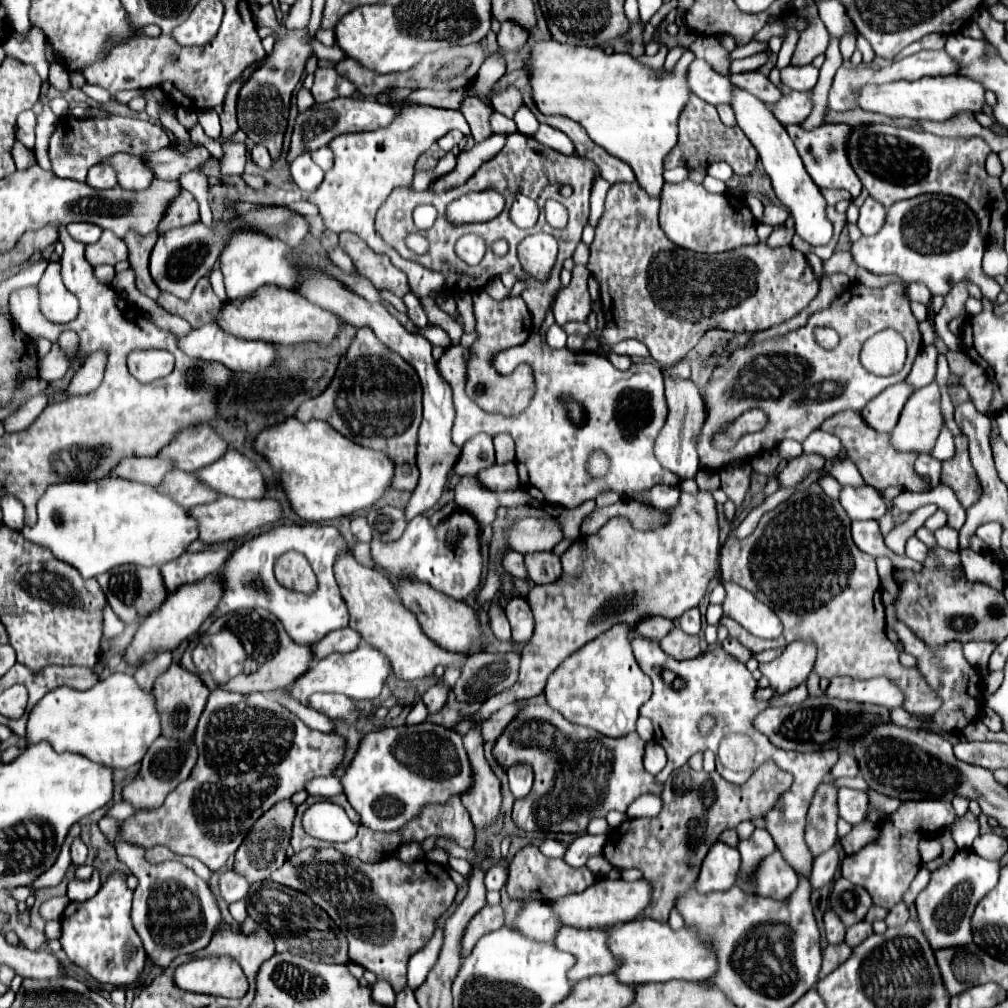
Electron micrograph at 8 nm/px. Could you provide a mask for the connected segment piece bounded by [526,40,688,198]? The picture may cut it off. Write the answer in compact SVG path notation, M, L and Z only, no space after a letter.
M556 40L536 42L526 62L536 108L544 116L564 116L578 122L592 142L626 162L634 170L640 188L654 198L662 196L662 164L678 140L678 114L688 102L686 66L688 50L670 74L664 68L654 72L626 52L608 56L602 48L560 44Z

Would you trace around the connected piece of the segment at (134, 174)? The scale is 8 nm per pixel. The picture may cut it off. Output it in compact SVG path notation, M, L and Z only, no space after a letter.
M112 154L112 168L116 170L118 186L126 190L144 190L152 182L152 174L140 156Z

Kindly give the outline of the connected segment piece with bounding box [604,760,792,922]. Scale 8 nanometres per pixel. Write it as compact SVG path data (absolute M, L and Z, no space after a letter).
M766 760L742 786L726 782L718 772L708 774L694 772L688 766L678 768L664 782L660 814L654 818L626 820L614 828L608 834L604 856L618 870L638 868L644 874L644 880L652 886L650 918L656 922L668 922L676 898L694 886L700 864L720 832L736 828L742 822L736 832L740 840L746 840L748 834L754 832L754 824L744 820L764 816L778 798L788 792L790 784L792 774L780 770L772 760Z

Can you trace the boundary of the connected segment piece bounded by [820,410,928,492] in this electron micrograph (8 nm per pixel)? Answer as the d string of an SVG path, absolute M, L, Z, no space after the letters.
M844 410L840 414L834 414L826 422L822 422L820 430L830 432L830 434L840 438L848 458L852 458L852 462L860 468L860 474L864 476L864 480L870 486L874 486L876 490L886 490L888 486L904 486L910 492L922 492L928 486L928 482L922 480L914 472L916 454L914 452L892 450L892 444L888 444L888 434L876 434L876 430L866 426L866 422L860 418L858 412Z

